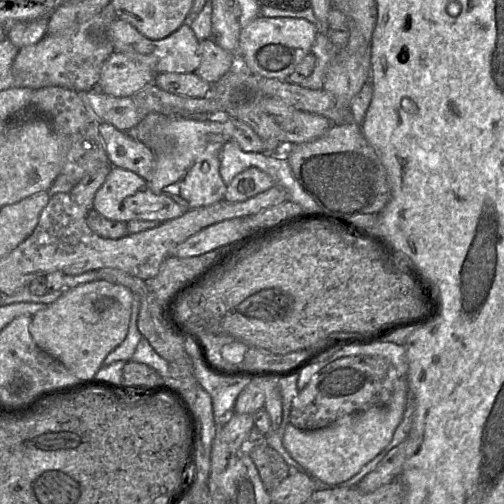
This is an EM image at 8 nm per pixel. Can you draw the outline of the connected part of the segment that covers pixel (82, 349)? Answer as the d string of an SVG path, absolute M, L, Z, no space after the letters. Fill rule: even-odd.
M95 280L81 284L64 293L55 302L32 316L30 333L39 348L61 362L79 379L96 378L107 355L127 337L134 293L124 285Z

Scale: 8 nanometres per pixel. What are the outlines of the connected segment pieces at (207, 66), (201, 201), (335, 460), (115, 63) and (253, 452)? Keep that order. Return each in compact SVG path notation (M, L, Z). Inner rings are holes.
M214 36L200 41L199 56L201 63L196 73L211 85L239 64L231 52L218 45Z
M149 113L144 116L141 122L137 125L136 128L128 130L132 132L136 132L136 139L144 143L148 146L155 154L155 166L152 178L148 181L149 188L156 194L165 195L171 197L176 203L180 204L181 206L187 207L190 209L196 209L203 206L209 206L214 203L217 203L225 198L225 194L227 191L227 185L223 181L223 178L220 174L220 153L223 145L231 139L232 134L232 125L229 117L213 117L211 116L209 119L206 120L197 120L187 117L170 117L167 118L162 115L156 115L155 113Z
M399 377L390 401L384 405L345 415L317 430L301 430L289 423L284 434L284 446L313 480L341 487L343 482L358 474L391 442L403 419L407 397L406 377Z
M114 52L104 63L98 90L113 97L132 97L154 83L156 74L124 53Z
M247 447L247 452L255 463L260 478L268 492L275 489L290 474L290 466L272 447Z

